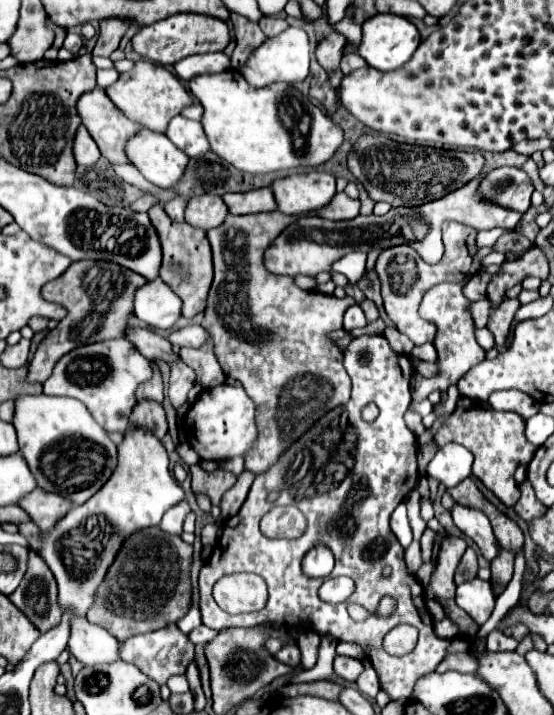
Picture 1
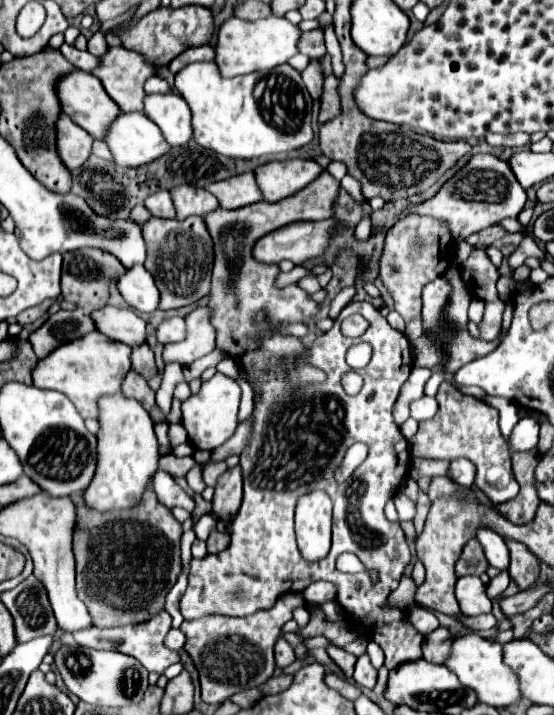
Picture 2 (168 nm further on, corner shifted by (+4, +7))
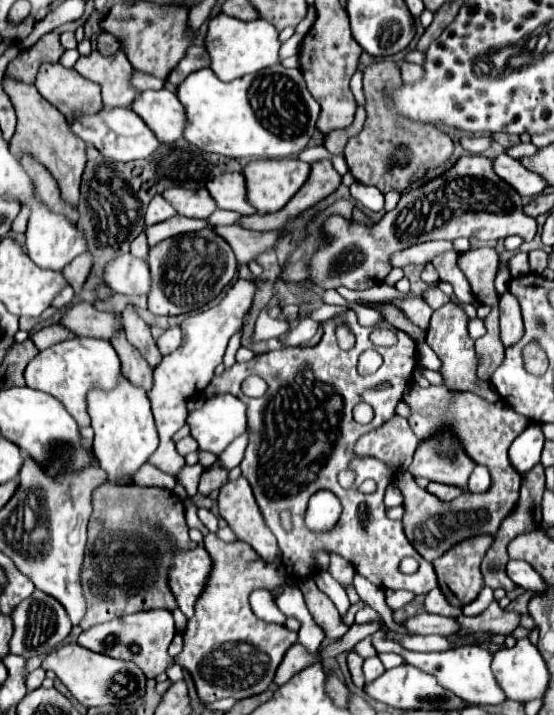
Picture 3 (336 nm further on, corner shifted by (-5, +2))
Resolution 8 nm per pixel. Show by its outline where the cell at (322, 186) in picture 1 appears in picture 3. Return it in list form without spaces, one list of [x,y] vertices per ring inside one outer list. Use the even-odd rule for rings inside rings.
[[[259,159],[251,161],[245,167],[245,177],[249,185],[249,201],[253,201],[253,207],[257,213],[273,213],[287,205],[287,201],[305,185],[309,179],[311,165],[303,163],[299,159]]]

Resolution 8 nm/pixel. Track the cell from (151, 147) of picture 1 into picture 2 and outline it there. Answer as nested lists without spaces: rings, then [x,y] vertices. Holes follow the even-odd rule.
[[[142,112],[120,114],[108,128],[104,142],[118,166],[148,164],[170,150],[160,128]]]

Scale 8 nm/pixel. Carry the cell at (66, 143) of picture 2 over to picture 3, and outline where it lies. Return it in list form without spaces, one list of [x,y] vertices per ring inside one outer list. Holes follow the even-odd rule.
[[[3,81],[3,87],[17,113],[17,131],[9,143],[15,157],[19,159],[21,153],[33,153],[33,157],[37,157],[37,161],[47,165],[53,177],[57,177],[57,183],[61,185],[61,193],[65,193],[65,199],[77,205],[79,183],[81,183],[81,175],[87,163],[87,143],[81,137],[73,135],[71,125],[61,115],[61,111],[57,111],[47,99],[43,99],[39,91],[35,89],[35,85]]]

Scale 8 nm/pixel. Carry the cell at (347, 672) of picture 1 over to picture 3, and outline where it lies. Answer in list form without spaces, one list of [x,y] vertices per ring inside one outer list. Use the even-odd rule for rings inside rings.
[[[351,651],[347,655],[347,665],[349,665],[349,671],[351,671],[351,677],[353,677],[353,683],[355,687],[363,687],[365,685],[365,679],[363,679],[363,671],[361,671],[361,665],[363,665],[363,659]]]

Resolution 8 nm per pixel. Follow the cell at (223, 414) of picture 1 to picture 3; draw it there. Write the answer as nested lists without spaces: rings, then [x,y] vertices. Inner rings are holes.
[[[221,393],[191,411],[187,423],[201,451],[221,455],[229,443],[247,429],[247,407],[239,397]]]

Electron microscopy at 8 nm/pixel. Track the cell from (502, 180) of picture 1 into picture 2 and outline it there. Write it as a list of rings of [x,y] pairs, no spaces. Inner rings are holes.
[[[474,154],[470,160],[426,202],[406,208],[400,218],[410,214],[432,216],[440,222],[448,224],[452,238],[464,240],[466,236],[496,226],[504,218],[516,218],[526,204],[526,192],[520,188],[516,176],[512,174],[506,160],[500,160],[494,154]]]

